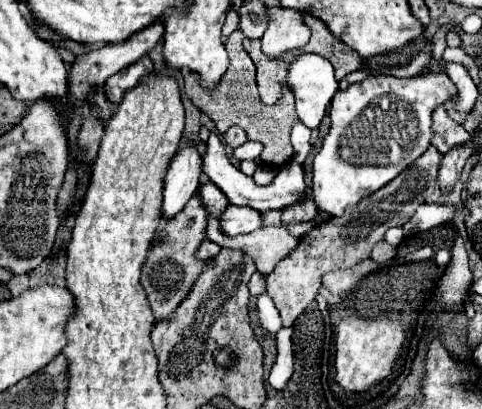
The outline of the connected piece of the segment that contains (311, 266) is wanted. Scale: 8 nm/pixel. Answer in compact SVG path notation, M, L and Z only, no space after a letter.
M431 145L415 163L397 175L397 179L381 187L381 191L373 193L369 199L363 199L359 205L349 207L341 217L331 217L329 221L315 225L305 237L299 239L297 249L281 259L273 273L267 275L267 293L273 297L275 307L279 309L283 327L291 327L309 305L309 301L315 299L321 287L321 277L325 273L345 269L367 259L373 245L383 241L383 235L389 227L405 225L413 217L415 209L435 191L439 161L441 153Z

